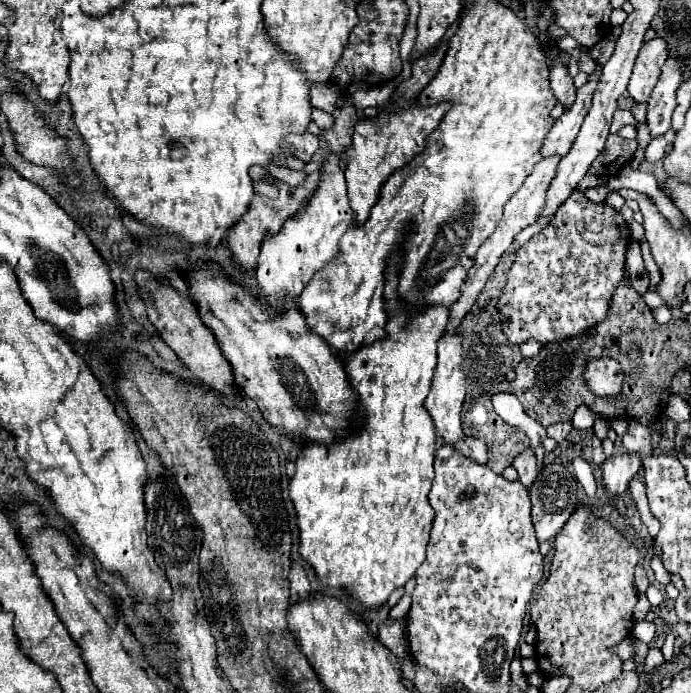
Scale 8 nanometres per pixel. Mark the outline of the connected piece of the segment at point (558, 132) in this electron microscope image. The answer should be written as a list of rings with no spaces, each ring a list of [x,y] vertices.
[[[600,68],[590,76],[588,84],[584,84],[582,88],[578,88],[576,92],[576,102],[572,104],[572,108],[568,112],[564,112],[552,126],[552,130],[548,132],[546,140],[544,140],[544,146],[540,150],[542,158],[548,158],[548,156],[560,156],[564,158],[564,154],[568,154],[578,130],[580,130],[580,124],[584,120],[584,116],[588,114],[590,106],[592,106],[592,94],[596,90],[596,84],[600,80]]]

